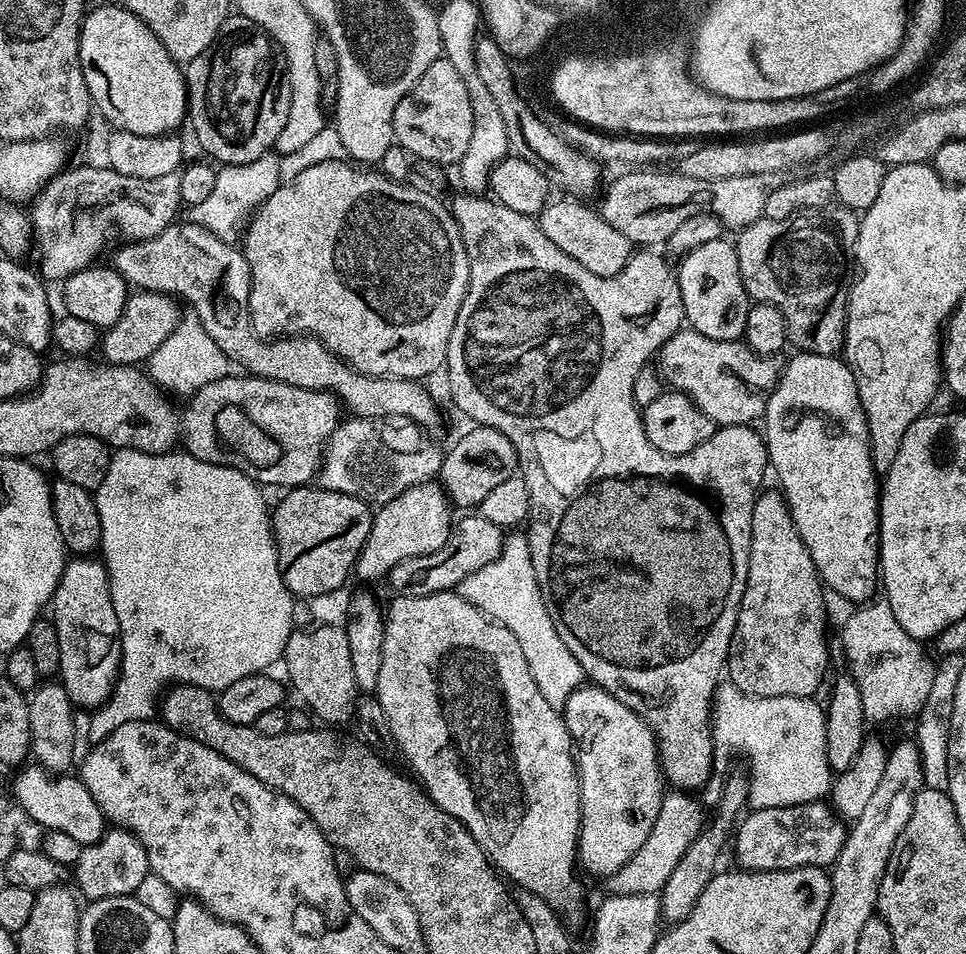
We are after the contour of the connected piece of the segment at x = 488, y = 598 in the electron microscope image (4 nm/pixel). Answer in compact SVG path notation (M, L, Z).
M520 530L505 535L504 549L498 558L494 558L490 566L482 566L482 570L474 570L474 574L462 578L458 595L497 624L506 626L506 630L518 638L518 646L522 646L526 666L530 666L530 674L534 674L534 682L538 682L542 698L546 698L550 706L563 709L570 694L585 683L586 677L582 666L578 666L578 658L574 658L574 654L566 650L566 642L558 638L558 630L546 610L546 602L542 602L542 590L538 590L527 535Z

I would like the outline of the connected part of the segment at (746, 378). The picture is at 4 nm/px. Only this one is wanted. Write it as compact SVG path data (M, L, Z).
M684 326L662 345L658 371L669 389L685 392L718 426L751 425L764 415L770 394L780 379L781 365L771 356L759 356L740 340L715 340Z

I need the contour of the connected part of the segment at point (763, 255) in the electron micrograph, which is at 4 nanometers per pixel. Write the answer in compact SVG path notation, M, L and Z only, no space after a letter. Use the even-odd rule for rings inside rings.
M829 206L801 212L800 215L785 220L756 219L739 229L737 236L740 237L735 237L734 240L738 270L742 274L742 286L748 292L749 301L773 304L778 310L782 310L788 331L788 344L796 347L796 350L823 356L843 353L850 291L848 263L853 263L860 229L857 213L843 206Z

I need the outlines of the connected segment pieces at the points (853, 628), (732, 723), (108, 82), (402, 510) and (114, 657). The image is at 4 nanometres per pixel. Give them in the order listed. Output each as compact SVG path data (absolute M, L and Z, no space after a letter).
M876 598L852 610L840 644L848 663L847 675L858 686L858 694L862 694L862 710L869 721L888 720L899 712L910 718L918 716L929 697L937 661L924 653L925 645L921 641L912 639L898 626L898 618L894 618L887 599Z
M731 682L717 687L711 719L714 740L725 749L737 748L748 755L748 804L753 809L789 808L795 804L824 800L831 793L834 773L826 758L825 715L825 709L807 696L748 696Z
M108 2L108 4L98 5L93 12L91 9L85 15L84 19L80 21L80 65L82 66L82 78L86 78L86 90L90 90L90 98L95 111L99 115L101 112L113 124L111 126L113 129L129 132L130 134L142 134L143 136L166 136L175 133L177 131L176 127L180 123L185 123L188 114L188 86L185 73L178 61L168 53L166 46L162 46L162 42L158 42L158 38L152 31L130 10L119 8L115 2Z
M436 482L414 485L392 501L379 505L372 517L370 534L356 559L355 579L368 580L371 576L384 578L390 569L406 558L442 550L452 532L452 512L453 505L443 487Z
M76 556L65 563L64 573L50 601L50 619L58 630L58 647L62 653L58 673L59 683L64 685L73 705L81 709L88 708L87 710L99 708L101 704L107 702L108 695L112 693L120 670L120 627L118 614L114 614L114 602L110 598L108 585L108 570L104 566L103 559Z

